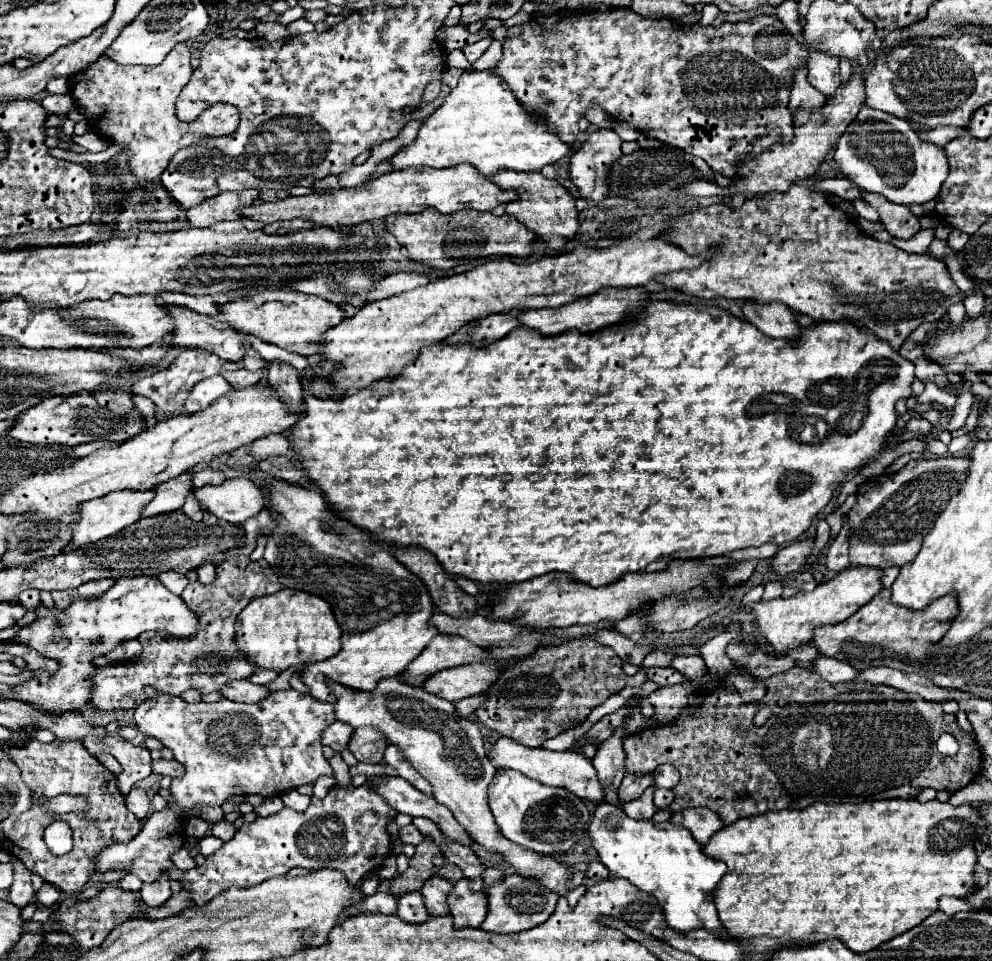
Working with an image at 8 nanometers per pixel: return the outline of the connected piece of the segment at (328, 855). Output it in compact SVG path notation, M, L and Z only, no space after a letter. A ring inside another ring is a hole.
M335 785L325 799L311 797L311 805L305 813L283 807L275 815L257 817L253 823L245 823L231 841L223 843L219 851L207 857L205 865L185 871L177 879L193 893L195 905L205 905L231 887L251 887L275 875L285 875L293 867L309 871L339 869L347 875L349 883L359 883L365 873L379 869L389 855L387 821L395 815L397 811L371 791L371 785L349 785L347 789Z

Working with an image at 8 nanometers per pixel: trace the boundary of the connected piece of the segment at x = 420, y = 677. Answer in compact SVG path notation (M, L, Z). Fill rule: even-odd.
M439 633L425 649L423 653L407 665L403 679L409 685L421 685L429 675L457 665L469 665L469 663L483 663L489 661L491 653L483 647L471 645L465 637L459 635L447 635Z

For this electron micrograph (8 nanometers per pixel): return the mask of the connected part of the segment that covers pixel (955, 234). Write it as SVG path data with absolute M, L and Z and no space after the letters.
M953 229L951 235L949 235L949 239L947 239L949 247L953 247L953 249L963 249L963 245L965 245L967 241L969 241L969 235L965 235L965 233L959 231L959 229Z

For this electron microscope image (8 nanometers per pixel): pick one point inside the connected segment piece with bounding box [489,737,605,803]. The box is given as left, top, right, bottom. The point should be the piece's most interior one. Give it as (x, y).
(570, 769)

